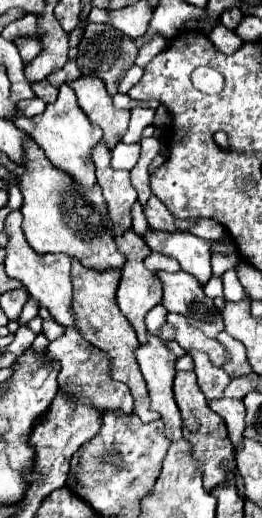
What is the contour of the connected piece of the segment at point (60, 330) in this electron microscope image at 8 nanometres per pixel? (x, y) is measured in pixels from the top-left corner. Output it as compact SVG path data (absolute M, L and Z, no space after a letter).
M40 310L40 314L38 314L38 316L44 320L42 334L44 334L50 342L52 342L52 340L56 340L56 338L60 338L60 336L64 334L64 326L60 326L58 322L54 322L46 310Z

